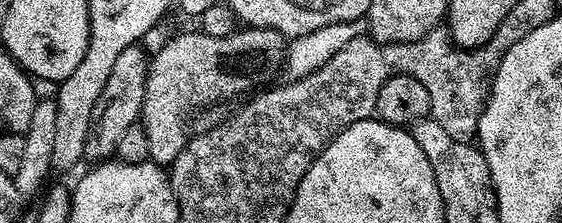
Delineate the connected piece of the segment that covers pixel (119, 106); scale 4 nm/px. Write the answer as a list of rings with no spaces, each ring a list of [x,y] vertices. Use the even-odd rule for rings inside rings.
[[[141,45],[129,46],[124,48],[124,52],[120,52],[120,56],[116,59],[116,64],[113,66],[111,74],[108,75],[108,84],[104,84],[104,92],[100,92],[100,100],[96,100],[96,108],[92,112],[90,135],[86,141],[87,159],[113,159],[118,152],[120,135],[132,123],[139,121],[151,61],[148,54],[145,54],[142,49]]]

